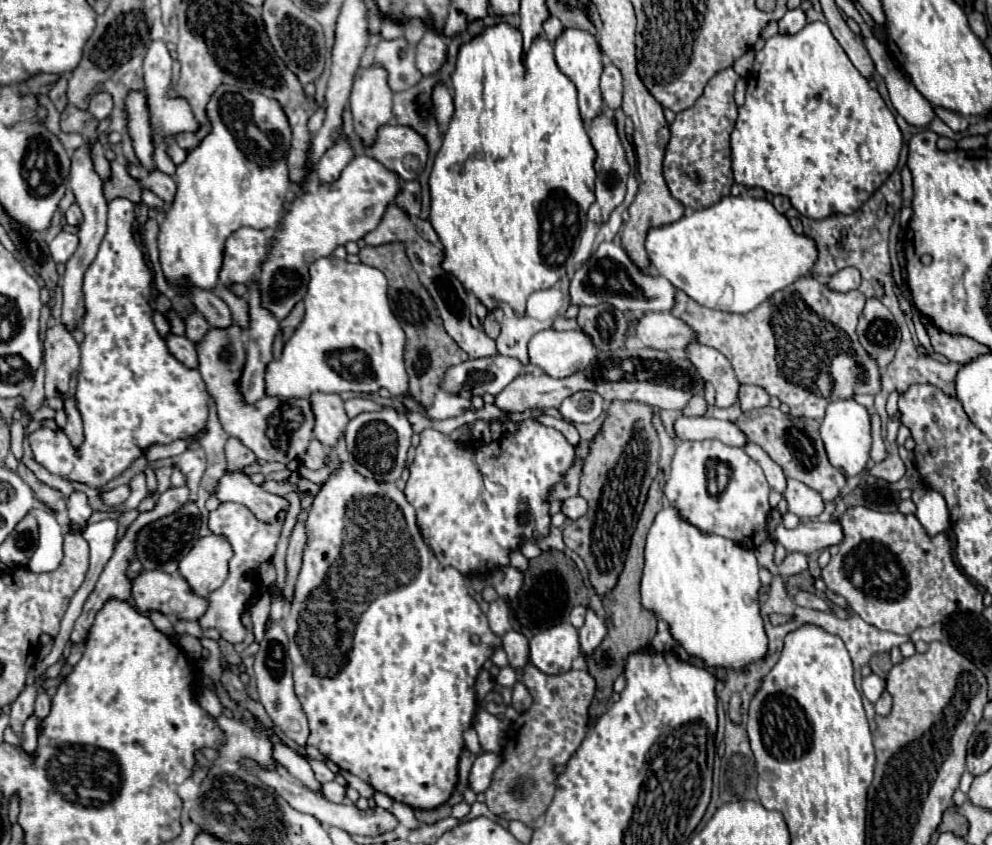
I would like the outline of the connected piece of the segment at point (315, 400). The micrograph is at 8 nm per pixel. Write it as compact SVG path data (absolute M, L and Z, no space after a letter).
M311 393L309 403L315 415L315 437L325 447L335 447L339 435L349 423L343 409L343 399L337 393Z

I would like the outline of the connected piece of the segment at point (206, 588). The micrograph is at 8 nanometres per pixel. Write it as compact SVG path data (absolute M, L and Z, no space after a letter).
M211 533L201 537L187 557L183 557L179 563L179 573L187 579L193 593L207 597L227 579L231 557L233 549L227 537Z

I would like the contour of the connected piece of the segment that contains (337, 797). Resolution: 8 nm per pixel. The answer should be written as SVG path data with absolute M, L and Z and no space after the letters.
M329 781L329 783L321 785L321 793L323 793L325 799L329 799L333 803L341 803L343 797L345 797L345 787L339 785L337 781Z

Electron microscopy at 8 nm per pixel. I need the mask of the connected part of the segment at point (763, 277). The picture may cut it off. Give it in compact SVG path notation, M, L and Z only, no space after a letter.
M727 195L707 209L691 211L671 225L651 229L645 249L657 273L669 279L677 289L685 291L699 305L729 313L749 313L767 301L775 291L781 291L787 285L807 277L819 255L815 241L807 235L797 235L787 217L781 215L769 199L743 195Z

